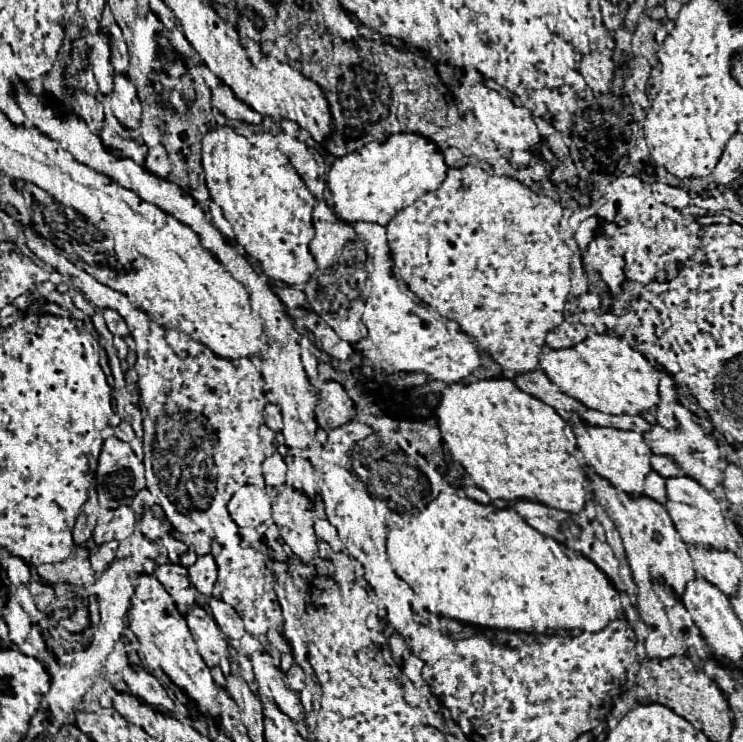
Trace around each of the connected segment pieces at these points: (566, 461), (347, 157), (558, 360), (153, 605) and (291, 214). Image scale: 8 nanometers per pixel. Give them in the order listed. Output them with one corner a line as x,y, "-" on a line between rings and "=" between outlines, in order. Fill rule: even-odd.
487,378
471,384
453,384
443,394
437,408
437,422
441,436
451,452
451,460
461,464
469,475
469,486
483,490
489,500
539,500
549,508
579,514
585,510
591,494
587,490
587,478
579,462
579,448
573,428
539,398
521,392
509,378
=
407,132
367,142
361,148
335,158
327,172
327,188
333,192
333,212
341,222
373,222
385,226
395,212
411,206
421,194
437,190
445,180
445,172
447,164
439,148
421,134
=
591,334
573,348
553,350
541,360
541,368
565,394
581,402
579,411
573,413
590,409
605,416
639,416
657,410
661,404
661,368
609,334
=
141,572
135,578
135,594
129,606
127,626
141,642
139,652
145,658
145,662
155,662
167,680
181,686
185,694
191,696
191,702
197,706
201,714
217,712
217,700
215,700
217,686
211,680
211,674
197,652
197,636
189,630
185,616
177,610
171,596
153,574
=
225,126
205,134
201,156
207,192
233,224
237,244
261,264
271,280
303,293
300,309
303,309
303,327
306,326
306,309
312,309
310,303
316,288
317,262
309,250
309,242
315,234
311,210
317,198
313,198
305,182
285,164
283,154
269,134
257,134
257,138
249,142
249,138
-
301,286
306,290
298,289

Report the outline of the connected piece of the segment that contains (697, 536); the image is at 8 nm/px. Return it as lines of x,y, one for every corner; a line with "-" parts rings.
673,476
667,480
667,502
665,508
687,546
699,544
707,548
725,548
725,518
713,492
705,490
687,476

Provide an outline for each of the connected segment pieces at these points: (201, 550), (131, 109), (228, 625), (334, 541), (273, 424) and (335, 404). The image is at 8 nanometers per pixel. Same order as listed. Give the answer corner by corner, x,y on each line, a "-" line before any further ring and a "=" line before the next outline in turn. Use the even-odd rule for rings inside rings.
199,532
199,534
195,534
195,536
191,538
191,548
193,548
193,552
195,552
197,556
205,556
205,554
211,552
211,538
209,538
207,534
=
115,74
113,88
107,94
109,112
113,112
123,126
137,126
141,120
141,104
137,100
135,86
129,78
=
211,598
209,600
209,610
211,610
215,622
219,624
219,628
223,630
225,636
229,636
229,638
243,638
247,634
245,626
243,626
243,620
237,614
237,610
233,610
233,606
221,602
219,598
=
315,518
315,532
319,538
323,538
329,546
339,546
339,538
337,538
337,532
335,528
325,520
325,518
=
271,404
265,406
265,424
267,424
267,428
271,428
273,432
279,432
279,428
281,428
281,424
283,424
283,418
281,418
279,410
277,410
275,406
271,406
=
335,380
317,382
315,398
317,402
315,402
313,418
319,428
325,428
325,430
337,428
341,424
351,422
357,414
355,404
341,382
335,382

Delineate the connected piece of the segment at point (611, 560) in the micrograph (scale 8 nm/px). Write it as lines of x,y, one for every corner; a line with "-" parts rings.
593,520
593,532
595,532
595,542
593,542
589,558
593,560
595,566
603,568
605,572
609,572
613,576
617,560
615,560
615,556
611,552
611,546
605,542
605,528
603,528
603,524
599,520

